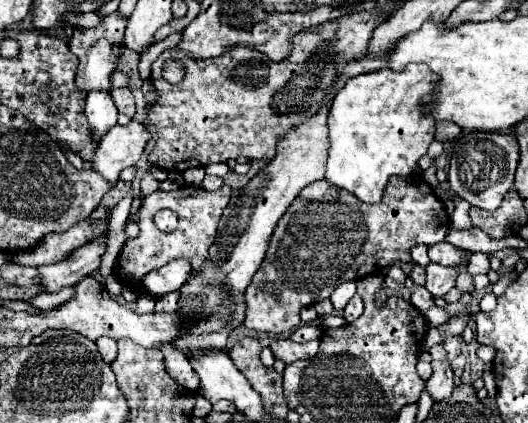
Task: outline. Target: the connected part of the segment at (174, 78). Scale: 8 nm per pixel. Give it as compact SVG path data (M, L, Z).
M167 60L165 62L163 78L167 82L181 82L183 80L183 74L185 74L185 66L181 62L175 62L175 60Z

